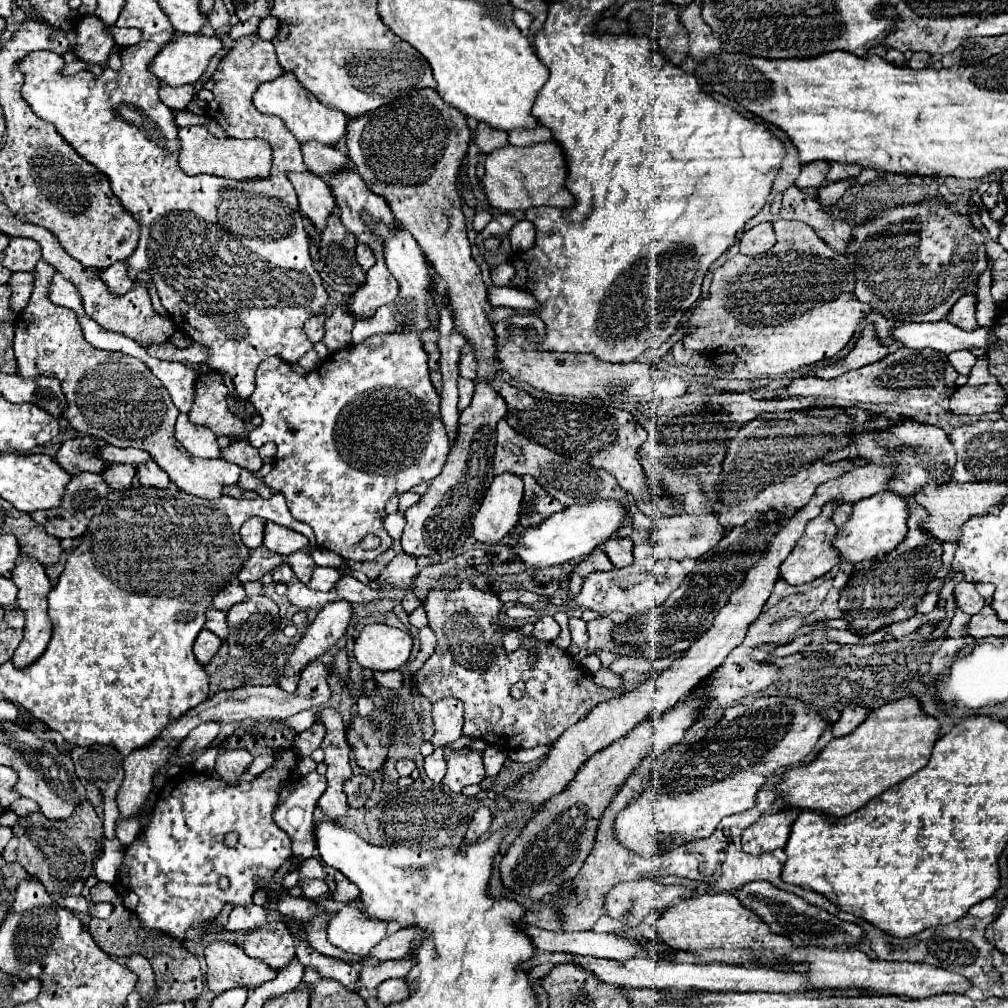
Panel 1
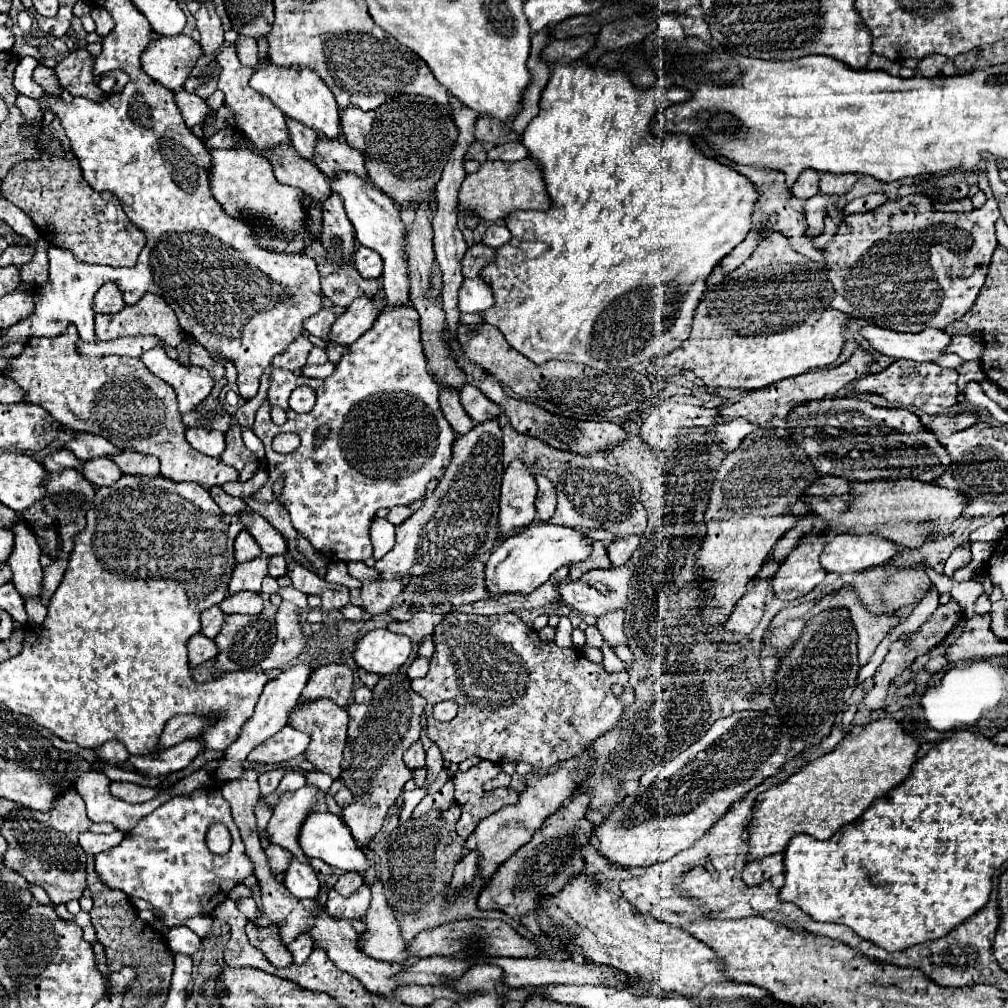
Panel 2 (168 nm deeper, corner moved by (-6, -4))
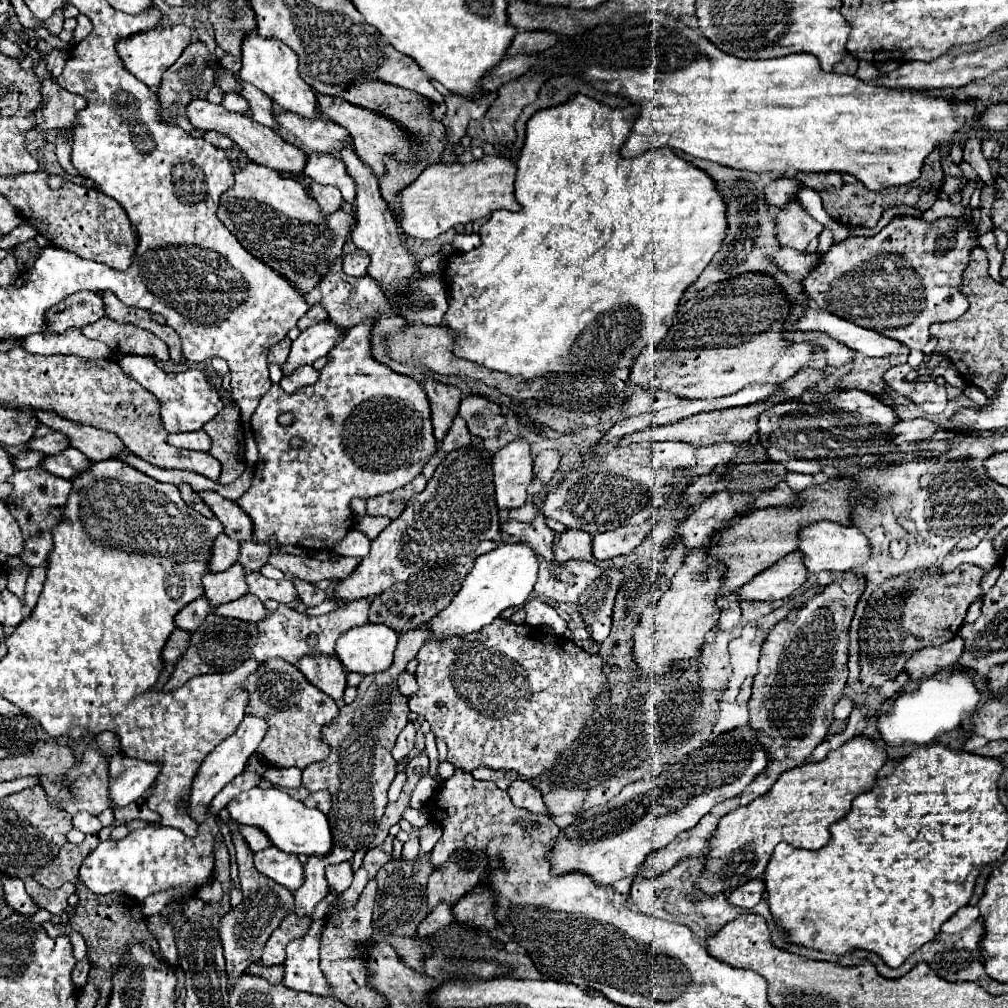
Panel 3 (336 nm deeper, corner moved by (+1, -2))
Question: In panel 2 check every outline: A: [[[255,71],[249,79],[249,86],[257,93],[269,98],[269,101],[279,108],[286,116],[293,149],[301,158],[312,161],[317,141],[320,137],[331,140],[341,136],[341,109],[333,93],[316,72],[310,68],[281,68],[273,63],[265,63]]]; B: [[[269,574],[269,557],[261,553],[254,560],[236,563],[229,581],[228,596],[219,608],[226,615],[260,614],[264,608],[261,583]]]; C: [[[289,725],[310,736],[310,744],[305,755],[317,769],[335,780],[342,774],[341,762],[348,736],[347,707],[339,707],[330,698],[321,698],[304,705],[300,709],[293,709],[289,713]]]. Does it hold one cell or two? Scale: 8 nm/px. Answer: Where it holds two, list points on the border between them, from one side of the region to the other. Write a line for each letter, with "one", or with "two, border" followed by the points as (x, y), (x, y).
A: two, border (286, 119), (292, 118), (299, 121), (313, 129), (320, 136)
B: two, border (259, 593), (257, 591), (241, 590), (228, 595)
C: one

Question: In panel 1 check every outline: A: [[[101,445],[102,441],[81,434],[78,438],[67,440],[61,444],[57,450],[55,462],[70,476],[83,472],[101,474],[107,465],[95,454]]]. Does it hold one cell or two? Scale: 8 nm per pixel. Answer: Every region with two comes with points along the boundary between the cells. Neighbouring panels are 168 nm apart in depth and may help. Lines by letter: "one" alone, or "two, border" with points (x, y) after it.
A: one

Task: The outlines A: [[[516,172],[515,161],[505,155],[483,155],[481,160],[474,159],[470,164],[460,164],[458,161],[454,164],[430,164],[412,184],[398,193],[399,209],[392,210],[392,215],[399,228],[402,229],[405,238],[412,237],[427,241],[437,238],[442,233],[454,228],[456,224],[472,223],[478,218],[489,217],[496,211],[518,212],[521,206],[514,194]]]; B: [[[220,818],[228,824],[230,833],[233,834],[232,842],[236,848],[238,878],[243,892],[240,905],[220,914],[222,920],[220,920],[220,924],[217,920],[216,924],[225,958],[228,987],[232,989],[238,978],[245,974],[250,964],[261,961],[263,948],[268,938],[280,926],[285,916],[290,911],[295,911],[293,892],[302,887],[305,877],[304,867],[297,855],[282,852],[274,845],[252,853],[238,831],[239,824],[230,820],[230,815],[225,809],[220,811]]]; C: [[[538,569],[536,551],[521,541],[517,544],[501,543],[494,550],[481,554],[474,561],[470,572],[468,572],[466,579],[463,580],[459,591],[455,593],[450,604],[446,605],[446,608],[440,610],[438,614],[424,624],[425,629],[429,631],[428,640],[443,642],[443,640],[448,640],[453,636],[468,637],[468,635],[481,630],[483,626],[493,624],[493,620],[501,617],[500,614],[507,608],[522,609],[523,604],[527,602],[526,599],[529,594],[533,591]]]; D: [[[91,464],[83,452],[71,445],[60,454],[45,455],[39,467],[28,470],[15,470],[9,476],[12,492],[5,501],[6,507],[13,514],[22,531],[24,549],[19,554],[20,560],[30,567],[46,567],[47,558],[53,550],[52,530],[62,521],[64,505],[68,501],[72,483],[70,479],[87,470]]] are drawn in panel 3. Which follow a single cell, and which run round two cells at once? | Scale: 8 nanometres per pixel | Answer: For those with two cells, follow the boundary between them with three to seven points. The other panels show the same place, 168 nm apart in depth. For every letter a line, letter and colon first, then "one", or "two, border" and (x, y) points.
A: one
B: two, border (254, 853), (252, 860), (255, 868), (262, 874), (285, 886), (292, 893)
C: one
D: two, border (40, 466), (55, 475), (69, 479)

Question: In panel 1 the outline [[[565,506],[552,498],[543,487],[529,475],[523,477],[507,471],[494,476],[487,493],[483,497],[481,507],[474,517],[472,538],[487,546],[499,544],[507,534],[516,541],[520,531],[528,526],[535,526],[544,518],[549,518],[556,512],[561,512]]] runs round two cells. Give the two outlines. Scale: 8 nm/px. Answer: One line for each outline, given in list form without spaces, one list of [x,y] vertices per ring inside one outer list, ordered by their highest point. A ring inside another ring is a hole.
[[[507,471],[494,476],[487,493],[483,497],[481,507],[474,517],[472,538],[487,546],[499,544],[507,534],[516,530],[520,522],[522,500],[524,496],[524,482],[522,476]]]
[[[529,475],[522,477],[524,482],[524,496],[522,500],[522,509],[520,522],[515,531],[512,531],[511,538],[516,541],[520,531],[528,526],[535,526],[542,522],[544,518],[549,518],[556,512],[561,512],[565,506],[552,498],[543,487]]]

